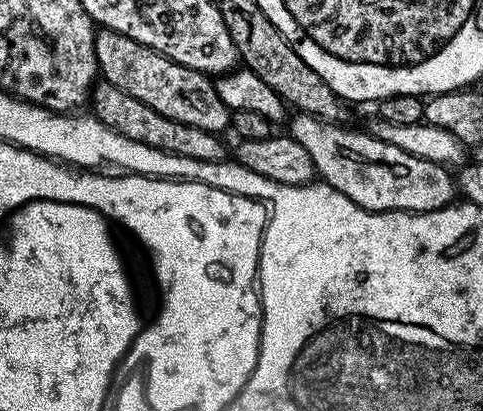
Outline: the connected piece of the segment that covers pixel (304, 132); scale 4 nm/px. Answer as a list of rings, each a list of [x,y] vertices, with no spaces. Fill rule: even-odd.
[[[300,112],[292,115],[288,123],[288,133],[299,144],[303,144],[307,156],[311,156],[311,164],[326,186],[343,192],[355,204],[365,210],[407,210],[411,214],[422,214],[438,210],[450,205],[455,198],[455,178],[446,167],[435,164],[431,160],[419,160],[419,156],[411,156],[411,152],[403,152],[403,148],[395,148],[395,144],[387,144],[373,137],[372,133],[360,134],[357,130],[344,130],[344,125],[335,122],[324,122],[310,114]]]

